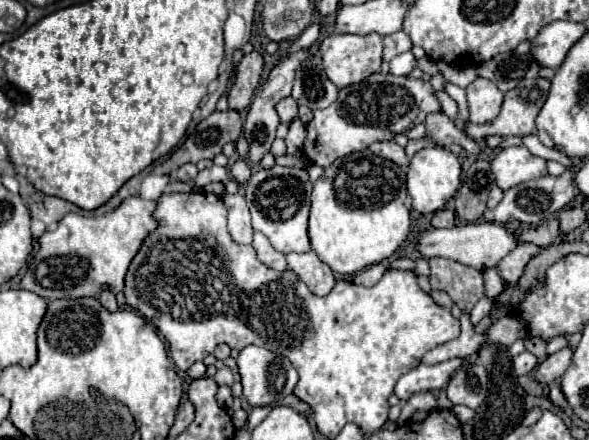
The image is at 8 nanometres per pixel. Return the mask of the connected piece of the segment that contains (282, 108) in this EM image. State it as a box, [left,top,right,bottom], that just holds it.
[277,98,299,122]

